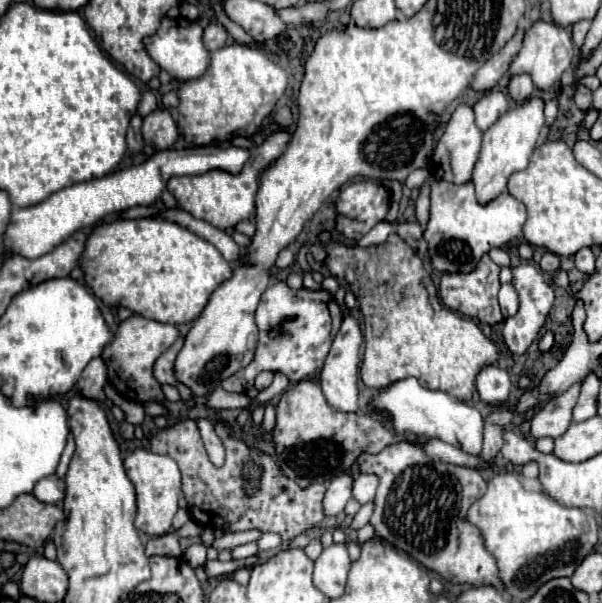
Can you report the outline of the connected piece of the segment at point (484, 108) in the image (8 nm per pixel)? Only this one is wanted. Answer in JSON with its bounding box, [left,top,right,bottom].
[474,88,510,130]

